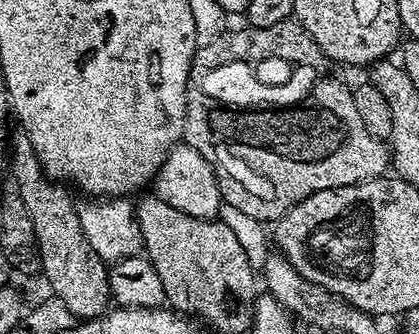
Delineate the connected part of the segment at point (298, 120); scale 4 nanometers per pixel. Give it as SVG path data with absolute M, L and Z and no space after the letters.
M347 82L338 88L335 83L328 83L327 86L323 86L322 89L315 90L315 92L313 104L306 108L295 108L295 114L278 114L274 108L235 109L231 113L231 118L223 118L223 122L185 122L184 135L190 136L192 134L193 137L199 138L195 140L197 140L201 156L211 160L211 167L219 181L219 190L223 194L224 203L239 208L246 215L255 217L262 224L274 224L287 215L297 204L301 204L301 200L313 196L313 192L325 192L329 188L341 188L342 186L352 186L358 182L370 182L372 178L382 178L388 173L388 143L382 138L373 136L369 132L369 128L365 128L364 122L361 121L361 115L357 112L352 87Z

